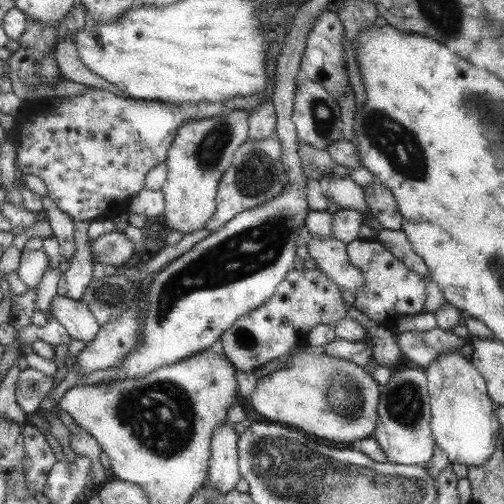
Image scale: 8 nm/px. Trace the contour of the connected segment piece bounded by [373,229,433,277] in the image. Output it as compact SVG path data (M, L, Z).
M382 229L377 232L377 236L373 240L377 240L382 246L386 246L400 262L411 266L416 274L424 277L433 276L425 265L424 259L414 252L404 231Z

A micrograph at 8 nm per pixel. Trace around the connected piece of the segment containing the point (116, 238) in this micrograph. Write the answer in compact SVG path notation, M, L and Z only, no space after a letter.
M114 231L93 243L98 261L107 266L124 266L135 253L134 245L123 232Z

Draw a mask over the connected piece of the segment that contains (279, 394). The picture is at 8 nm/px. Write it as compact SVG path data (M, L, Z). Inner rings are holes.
M294 347L283 366L257 380L250 395L252 408L272 420L292 428L302 428L333 444L350 445L372 436L379 422L376 406L381 392L376 380L364 368L348 359L313 354Z

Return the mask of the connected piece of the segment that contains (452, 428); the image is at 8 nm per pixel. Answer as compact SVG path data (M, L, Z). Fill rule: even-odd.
M454 349L439 354L425 370L435 442L447 454L450 464L482 466L495 452L499 434L499 419L495 415L497 405L488 394L486 379L464 354Z

